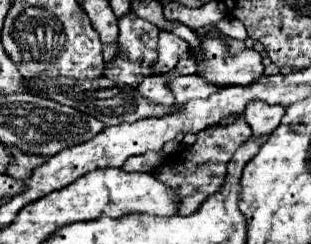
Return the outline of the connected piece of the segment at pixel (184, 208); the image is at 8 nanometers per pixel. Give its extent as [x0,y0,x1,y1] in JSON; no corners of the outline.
[155,117,251,215]

